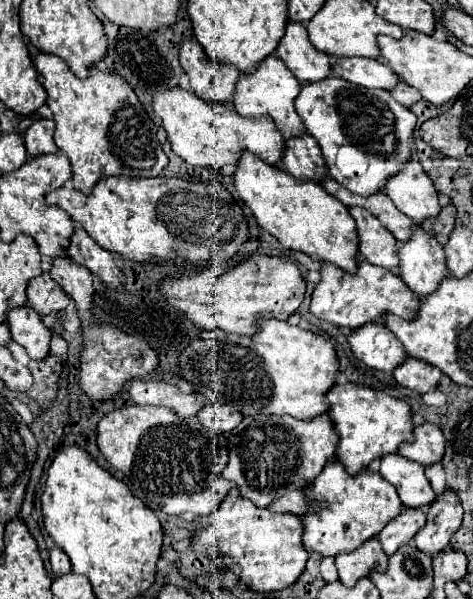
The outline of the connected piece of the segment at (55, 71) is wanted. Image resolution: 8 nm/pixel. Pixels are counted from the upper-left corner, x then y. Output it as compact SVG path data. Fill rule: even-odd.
M39 53L33 63L43 77L47 105L55 119L55 145L69 157L73 169L73 185L81 193L91 193L93 187L107 177L159 177L167 167L167 155L157 141L157 127L141 107L129 83L113 73L91 71L91 77L79 79L55 55Z

